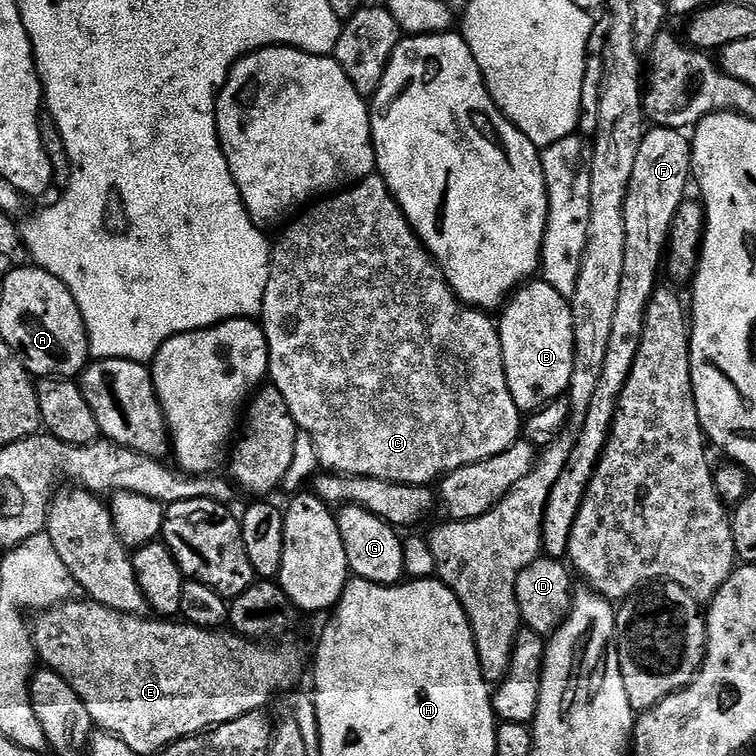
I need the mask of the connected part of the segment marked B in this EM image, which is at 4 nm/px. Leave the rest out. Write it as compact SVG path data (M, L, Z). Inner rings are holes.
M542 278L525 282L508 297L498 316L498 331L502 342L502 362L506 382L514 404L522 414L536 412L551 400L559 400L570 386L570 374L574 374L574 318L569 297L558 294Z

